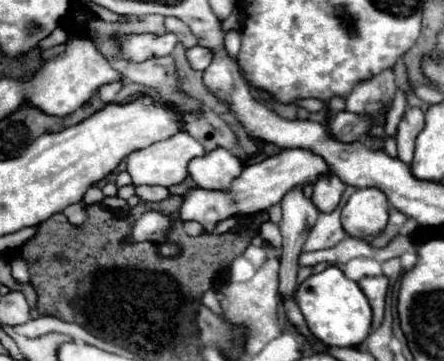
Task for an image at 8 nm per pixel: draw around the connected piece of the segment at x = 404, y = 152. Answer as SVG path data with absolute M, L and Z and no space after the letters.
M408 108L398 124L398 134L396 134L396 142L398 142L398 158L404 164L412 162L414 156L414 142L418 138L418 134L424 130L426 118L424 112L420 108Z

